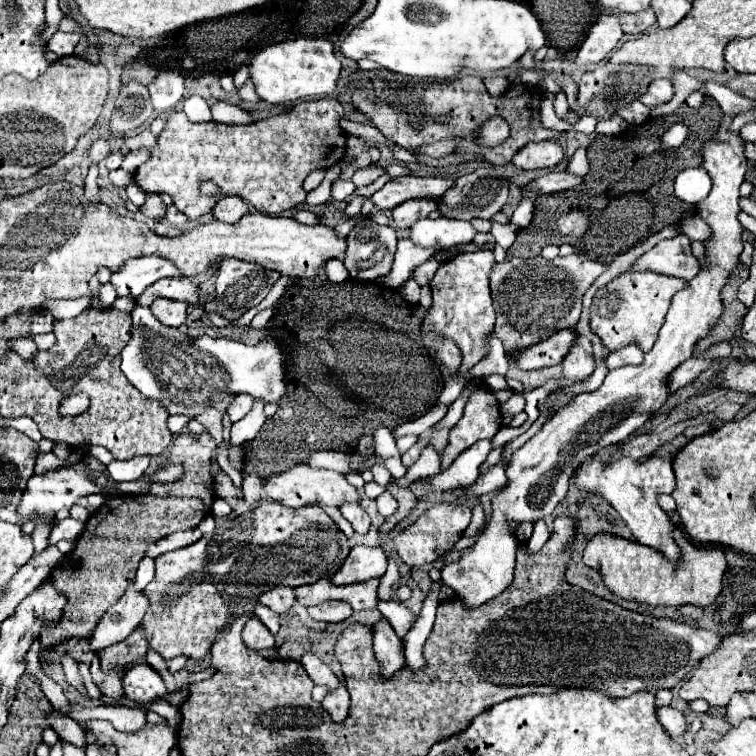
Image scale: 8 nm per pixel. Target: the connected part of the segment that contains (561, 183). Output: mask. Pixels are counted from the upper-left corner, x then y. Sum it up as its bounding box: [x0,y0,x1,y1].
[528,172,582,194]

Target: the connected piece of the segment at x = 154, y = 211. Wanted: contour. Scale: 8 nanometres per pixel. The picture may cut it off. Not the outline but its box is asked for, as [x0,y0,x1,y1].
[140,194,166,220]

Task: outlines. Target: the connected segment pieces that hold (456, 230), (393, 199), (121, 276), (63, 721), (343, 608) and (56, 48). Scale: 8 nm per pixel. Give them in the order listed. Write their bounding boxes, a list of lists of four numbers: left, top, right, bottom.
[[410,218,476,246],[372,176,454,210],[110,256,182,298],[48,712,86,746],[308,600,352,622],[48,32,80,56]]

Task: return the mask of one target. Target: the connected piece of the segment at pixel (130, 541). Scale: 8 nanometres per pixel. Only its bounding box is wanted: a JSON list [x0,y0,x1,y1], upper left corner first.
[40,494,212,650]

